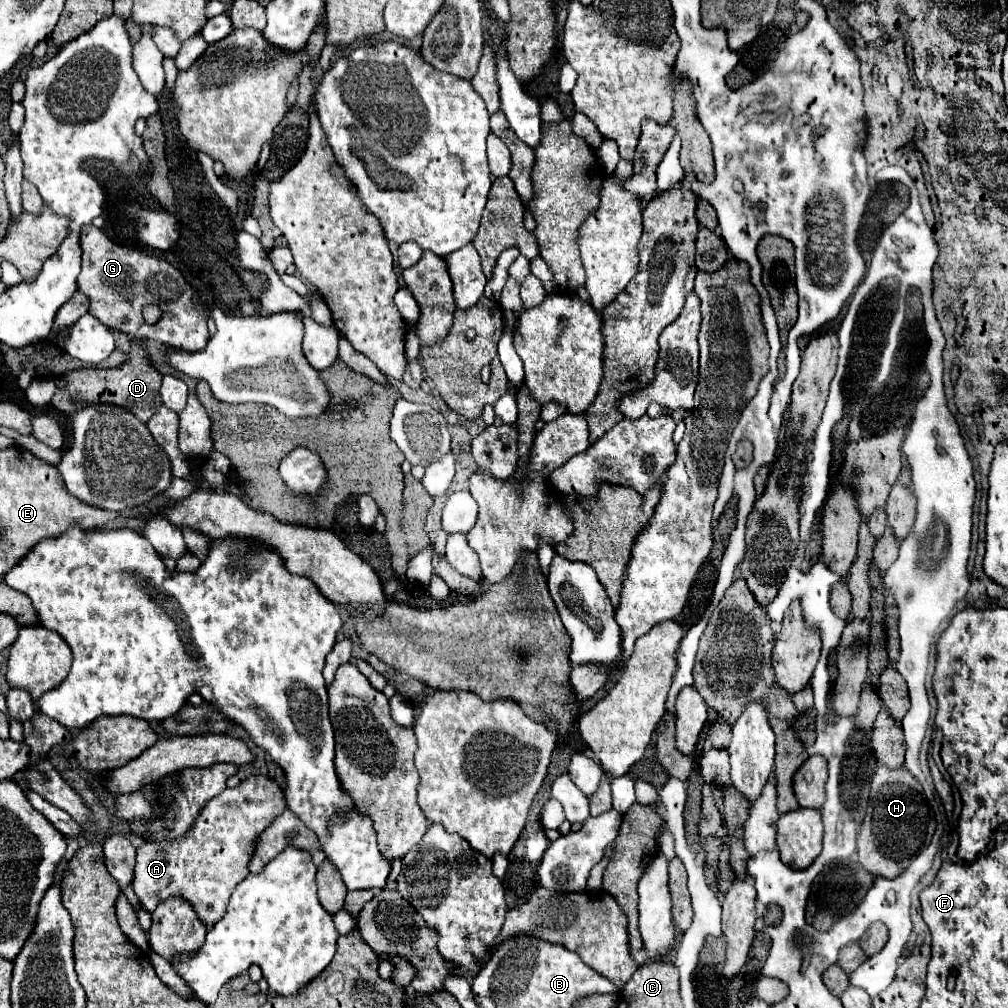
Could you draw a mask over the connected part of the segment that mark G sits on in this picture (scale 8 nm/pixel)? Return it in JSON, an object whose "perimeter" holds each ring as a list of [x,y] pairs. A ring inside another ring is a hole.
{"perimeter":[[[94,225],[84,227],[80,245],[84,253],[78,289],[90,299],[90,315],[94,315],[100,323],[130,337],[152,339],[184,351],[202,351],[208,345],[208,311],[198,301],[196,291],[172,263],[136,249],[120,247]],[[148,303],[156,303],[162,309],[162,319],[156,325],[148,325],[142,319],[142,307]]]}

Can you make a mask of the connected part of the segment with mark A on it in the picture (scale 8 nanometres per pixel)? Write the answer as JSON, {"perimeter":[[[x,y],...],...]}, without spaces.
{"perimeter":[[[254,775],[240,781],[234,789],[224,789],[212,797],[194,827],[178,843],[150,843],[144,841],[136,851],[134,891],[146,911],[154,911],[158,903],[172,895],[188,899],[198,917],[212,927],[226,913],[226,905],[234,887],[248,875],[248,861],[254,851],[254,841],[278,813],[286,809],[284,789],[270,777]]]}

